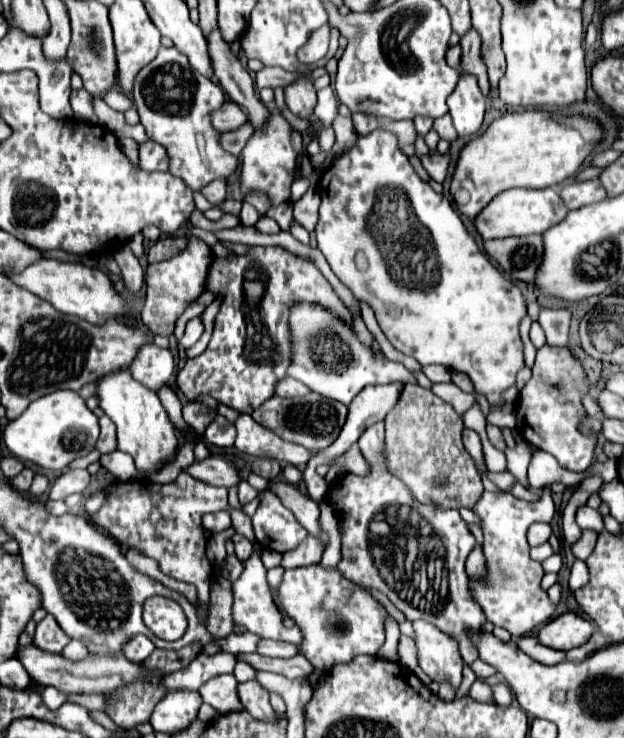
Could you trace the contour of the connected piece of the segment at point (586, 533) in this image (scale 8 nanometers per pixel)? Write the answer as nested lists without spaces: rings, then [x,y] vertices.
[[[583,530],[581,538],[575,544],[571,544],[571,552],[575,554],[575,558],[587,560],[595,548],[595,542],[597,542],[597,532],[595,530]]]

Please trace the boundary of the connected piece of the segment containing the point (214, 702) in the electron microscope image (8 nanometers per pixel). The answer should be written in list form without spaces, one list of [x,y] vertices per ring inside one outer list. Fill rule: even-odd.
[[[223,674],[223,676],[211,678],[209,682],[205,682],[205,684],[199,688],[199,694],[201,694],[201,698],[203,698],[205,704],[213,706],[213,708],[219,710],[221,714],[245,710],[243,704],[239,704],[237,680],[235,680],[233,674]]]

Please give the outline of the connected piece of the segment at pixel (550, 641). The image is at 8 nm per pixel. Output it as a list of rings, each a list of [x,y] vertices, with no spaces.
[[[565,612],[551,622],[543,624],[537,632],[537,640],[543,646],[555,650],[571,650],[575,646],[585,644],[593,634],[593,626],[589,620],[575,616],[573,612]]]

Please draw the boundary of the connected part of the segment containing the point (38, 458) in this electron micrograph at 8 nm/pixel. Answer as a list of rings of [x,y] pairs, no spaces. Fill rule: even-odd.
[[[51,392],[31,402],[29,408],[3,430],[7,448],[21,460],[33,462],[47,470],[65,470],[67,464],[79,456],[89,454],[99,438],[97,416],[87,408],[85,400],[77,392]]]

